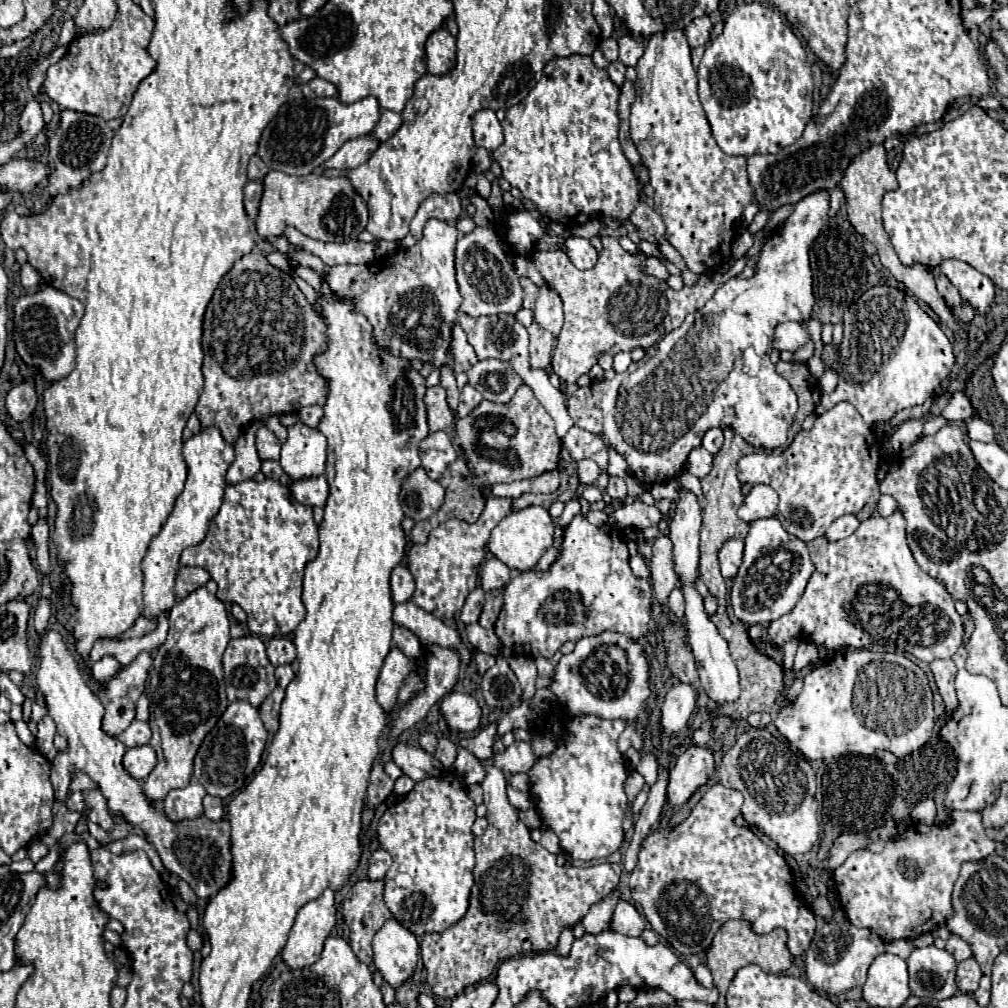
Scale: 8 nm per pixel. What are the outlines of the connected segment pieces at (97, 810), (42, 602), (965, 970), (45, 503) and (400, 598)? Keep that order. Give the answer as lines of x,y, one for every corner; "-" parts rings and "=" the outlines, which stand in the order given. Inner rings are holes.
91,790
87,794
83,794
83,792
71,794
67,800
67,806
69,806
69,810
87,812
89,820
95,820
105,832
111,832
115,828
115,818
109,812
107,802
99,790
=
41,596
37,600
37,606
35,606
35,630
37,632
43,632
47,628
49,616
51,616
51,600
=
967,958
963,962
959,962
957,966
957,986
961,992
975,992
979,986
983,972
979,968
979,964
975,962
975,958
=
43,482
35,484
35,494
33,494
33,506
39,512
39,518
45,520
49,514
49,498
47,498
47,488
=
399,564
391,572
391,594
393,602
407,602
415,592
415,580
405,564

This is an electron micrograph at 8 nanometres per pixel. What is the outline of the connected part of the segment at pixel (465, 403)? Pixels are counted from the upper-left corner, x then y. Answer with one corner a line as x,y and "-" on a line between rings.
465,384
465,388
461,390
461,398
459,398
459,408
457,408
457,418
467,416
475,406
479,406
479,402
483,400
483,396
469,384

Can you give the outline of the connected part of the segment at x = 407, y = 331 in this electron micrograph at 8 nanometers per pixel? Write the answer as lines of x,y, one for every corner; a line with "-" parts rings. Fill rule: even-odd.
429,218
423,228
423,238
415,246
407,250
399,248
393,258
389,256
373,264
331,268
305,250
291,252
291,258
299,262
299,266
327,272
325,278
331,290
341,298
359,298
357,308
373,324
373,334
379,346
387,346
395,356
409,360
419,358
421,362
431,362
439,368
449,362
451,324
461,304
461,294
455,282
457,236
459,232
453,222
-
383,274
387,274
387,278
383,278
-
385,286
389,294
385,294

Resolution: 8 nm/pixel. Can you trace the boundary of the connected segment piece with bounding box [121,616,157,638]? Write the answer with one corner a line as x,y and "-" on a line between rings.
139,616
135,620
135,626
131,630
127,630
121,638
135,638
135,636
143,636
147,632
153,632
157,628
157,620
155,618
147,618
147,616

